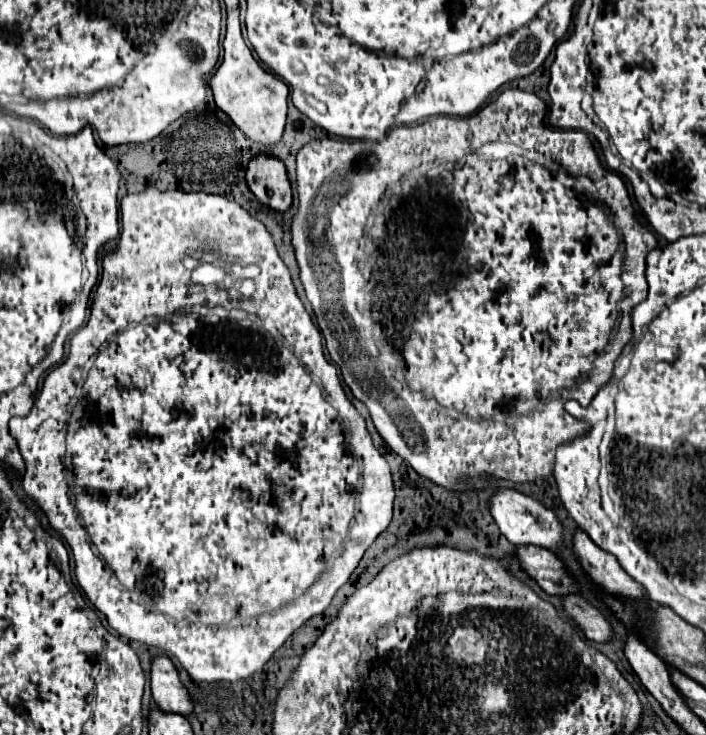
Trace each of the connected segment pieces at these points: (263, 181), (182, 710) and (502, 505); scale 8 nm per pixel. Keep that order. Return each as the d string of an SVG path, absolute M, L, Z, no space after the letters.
M257 154L247 166L247 184L259 202L271 206L277 212L291 208L291 182L285 164L269 154Z
M159 656L151 664L151 692L163 712L175 712L187 718L193 714L193 700L167 656Z
M497 490L497 494L491 500L491 514L501 530L501 534L515 546L527 546L537 544L547 550L559 550L563 546L563 524L555 516L553 510L545 508L539 500L525 496L517 490Z

